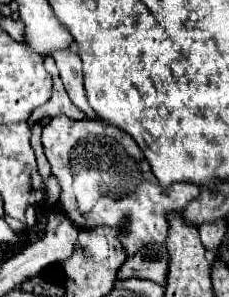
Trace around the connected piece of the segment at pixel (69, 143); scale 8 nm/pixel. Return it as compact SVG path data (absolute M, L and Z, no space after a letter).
M65 115L53 117L49 125L43 127L43 149L45 155L53 167L53 175L59 179L61 185L61 209L75 221L79 229L91 229L99 225L123 225L127 221L129 225L125 227L127 233L123 233L119 239L127 251L127 255L135 255L143 245L147 243L163 243L167 237L167 213L169 211L179 211L187 207L189 201L193 201L201 189L195 183L173 183L169 189L163 189L153 175L143 151L135 143L135 139L127 133L121 133L121 129L103 123L103 121L93 121L93 119L83 119L83 121L73 121Z

